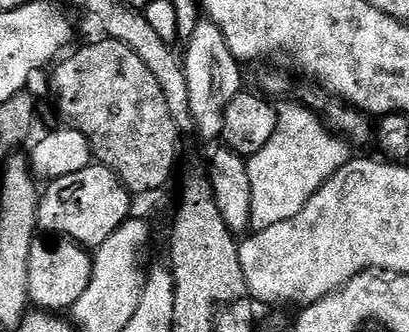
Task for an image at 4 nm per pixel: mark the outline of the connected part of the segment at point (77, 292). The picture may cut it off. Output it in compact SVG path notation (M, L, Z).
M38 237L31 245L27 280L29 302L34 308L50 313L68 312L75 301L83 297L87 285L91 285L92 272L93 255L80 243L60 237Z

